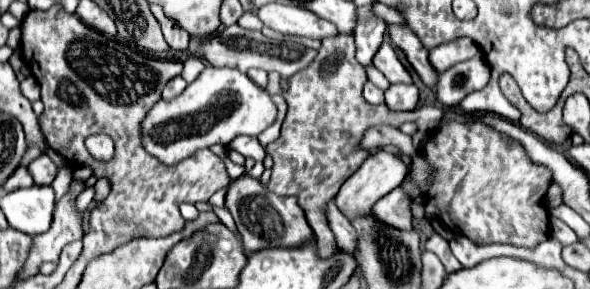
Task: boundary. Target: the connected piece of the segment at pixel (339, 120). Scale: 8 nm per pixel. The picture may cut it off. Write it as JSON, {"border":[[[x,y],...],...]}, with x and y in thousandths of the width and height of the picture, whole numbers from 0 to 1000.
{"border":[[[571,118],[568,131],[551,131],[544,152],[544,173],[534,194],[534,215],[527,215],[520,235],[507,242],[507,256],[497,256],[490,270],[490,311],[476,311],[476,263],[473,256],[456,256],[453,318],[476,325],[490,374],[486,374],[486,401],[483,401],[480,436],[476,436],[476,471],[463,498],[453,505],[453,533],[466,561],[463,609],[459,609],[459,630],[453,651],[473,678],[500,678],[503,685],[507,713],[517,734],[524,782],[534,803],[537,886],[547,900],[561,893],[568,872],[578,865],[571,851],[568,817],[564,817],[558,768],[554,768],[554,699],[575,664],[578,637],[612,574],[612,561],[629,540],[625,519],[612,512],[612,478],[615,478],[619,450],[629,436],[642,436],[642,429],[676,443],[683,422],[707,422],[710,436],[734,443],[737,429],[747,422],[747,408],[754,394],[751,374],[737,374],[737,367],[717,367],[717,374],[707,374],[697,388],[676,388],[676,394],[659,388],[653,367],[629,367],[615,339],[615,291],[619,284],[622,284],[622,249],[602,208],[602,145],[588,118]]]}

